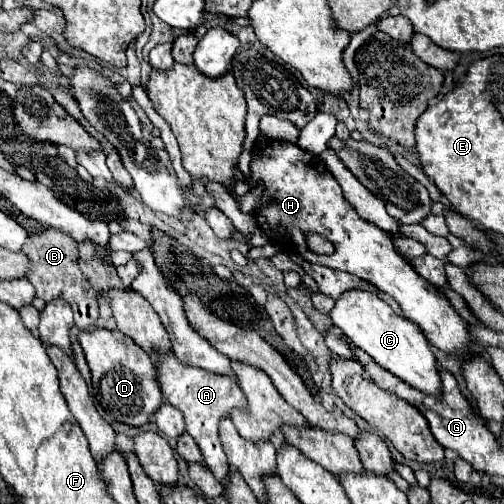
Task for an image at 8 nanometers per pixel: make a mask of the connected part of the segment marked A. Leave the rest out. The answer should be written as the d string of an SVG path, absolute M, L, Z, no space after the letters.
M158 354L156 380L162 388L166 402L170 402L178 410L182 410L184 422L186 422L186 432L200 446L206 466L214 472L214 476L220 482L224 482L230 466L228 466L228 460L224 456L224 450L222 450L222 444L218 438L218 420L224 414L228 416L232 408L240 408L240 410L246 408L246 398L244 398L240 386L232 378L226 378L222 374L210 374L202 368L180 364L178 358L174 358L174 354Z

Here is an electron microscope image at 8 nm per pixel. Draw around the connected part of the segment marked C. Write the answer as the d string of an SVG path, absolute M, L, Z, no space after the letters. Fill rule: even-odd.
M348 290L336 300L330 316L334 320L334 326L340 328L342 334L358 348L362 348L368 356L372 356L382 368L426 394L440 392L438 366L426 336L414 322L398 316L382 298L378 298L378 294L370 290Z

